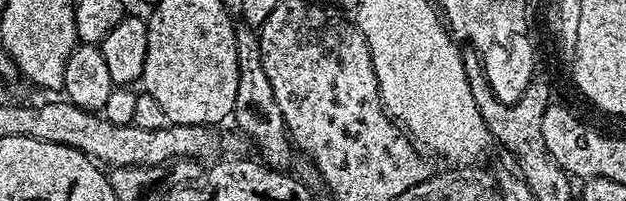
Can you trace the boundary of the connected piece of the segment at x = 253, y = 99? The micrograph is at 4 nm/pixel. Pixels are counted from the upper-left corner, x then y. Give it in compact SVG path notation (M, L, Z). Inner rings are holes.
M242 23L235 26L237 39L237 99L233 114L234 128L256 149L258 160L271 169L290 170L293 142L287 131L287 124L277 107L277 98L273 96L273 87L265 76L265 67L261 67L261 43L258 32L252 26Z

